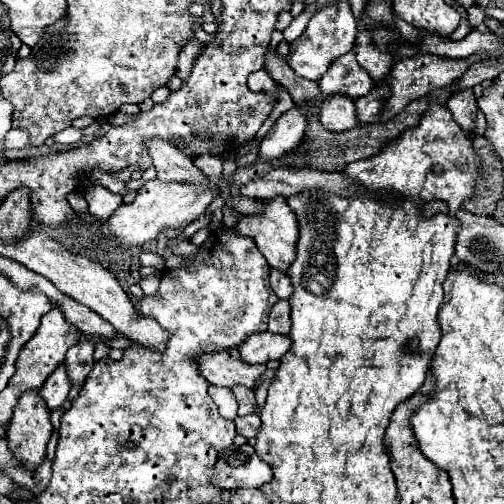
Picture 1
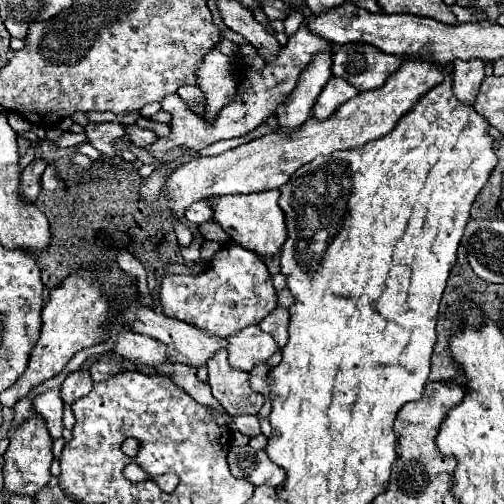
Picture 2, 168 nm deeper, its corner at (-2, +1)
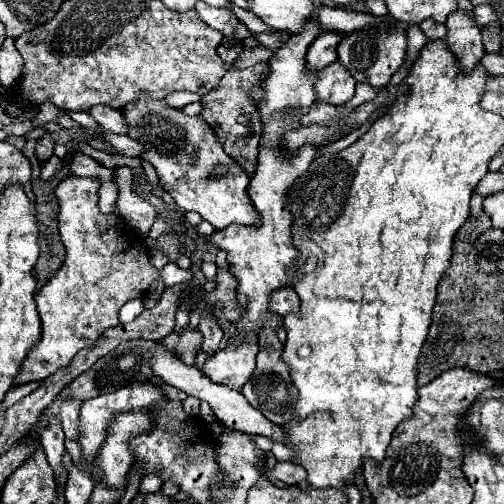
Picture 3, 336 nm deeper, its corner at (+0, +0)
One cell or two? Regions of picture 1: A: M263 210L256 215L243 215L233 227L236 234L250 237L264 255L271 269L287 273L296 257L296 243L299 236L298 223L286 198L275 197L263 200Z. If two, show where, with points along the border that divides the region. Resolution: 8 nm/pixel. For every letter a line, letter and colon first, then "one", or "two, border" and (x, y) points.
A: one

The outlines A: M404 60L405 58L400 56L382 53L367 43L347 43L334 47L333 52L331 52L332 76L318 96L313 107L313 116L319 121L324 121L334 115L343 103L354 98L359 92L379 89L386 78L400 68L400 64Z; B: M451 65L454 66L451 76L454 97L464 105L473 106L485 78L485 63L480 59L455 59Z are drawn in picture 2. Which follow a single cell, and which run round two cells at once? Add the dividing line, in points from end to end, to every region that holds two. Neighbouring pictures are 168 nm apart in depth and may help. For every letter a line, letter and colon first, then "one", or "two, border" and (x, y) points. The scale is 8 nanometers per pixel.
A: two, border (332, 76), (343, 78), (358, 92)
B: one

